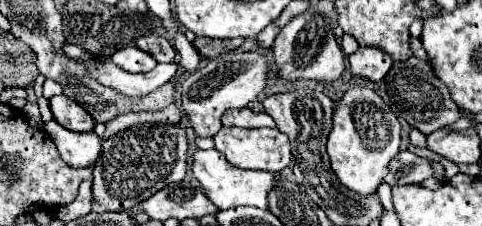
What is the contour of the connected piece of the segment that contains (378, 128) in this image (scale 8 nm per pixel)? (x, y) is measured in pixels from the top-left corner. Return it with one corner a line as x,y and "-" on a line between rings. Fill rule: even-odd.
354,86
340,100
334,112
334,126
328,136
328,156
338,180
360,196
370,196
378,190
384,176
388,174
390,160
398,154
400,146
400,122
396,120
390,106
382,98
366,88

